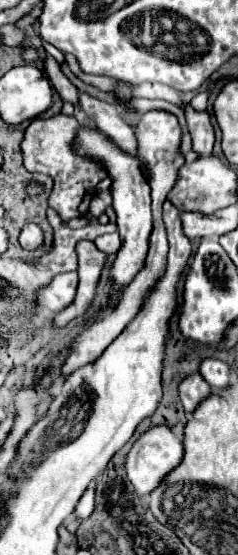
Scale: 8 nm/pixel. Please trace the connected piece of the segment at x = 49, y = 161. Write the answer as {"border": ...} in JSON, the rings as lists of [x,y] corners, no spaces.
{"border":[[[56,114],[46,120],[42,118],[32,120],[20,144],[24,168],[28,172],[40,172],[52,176],[54,186],[48,196],[48,206],[56,210],[62,220],[84,216],[88,210],[88,202],[94,196],[96,184],[108,176],[102,162],[94,162],[94,158],[80,158],[80,154],[76,154],[74,150],[76,136],[78,136],[78,120],[74,116]]]}

